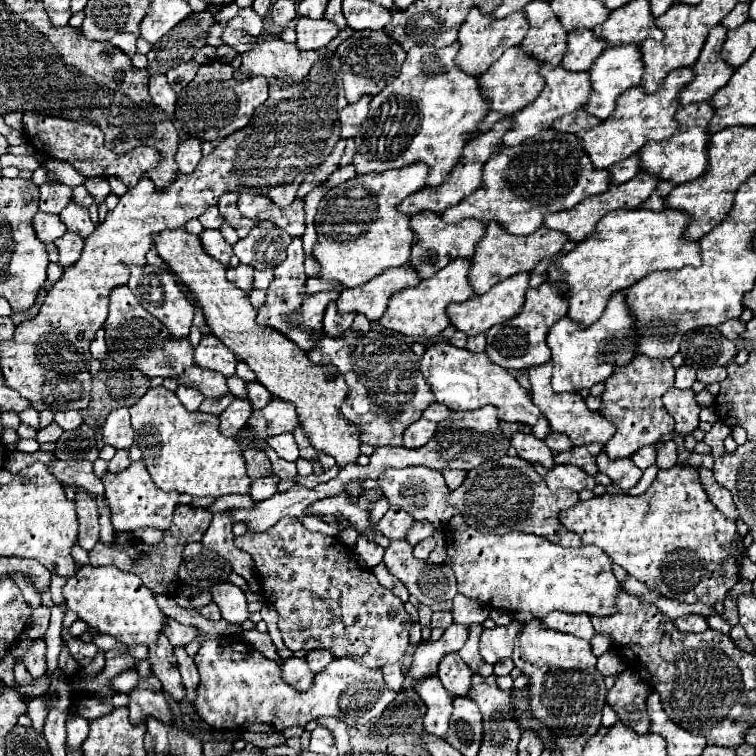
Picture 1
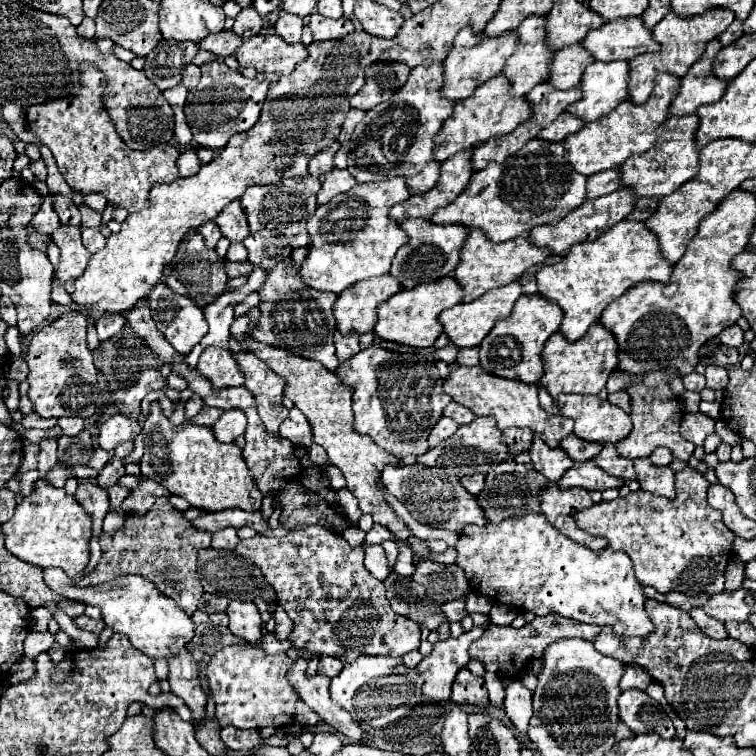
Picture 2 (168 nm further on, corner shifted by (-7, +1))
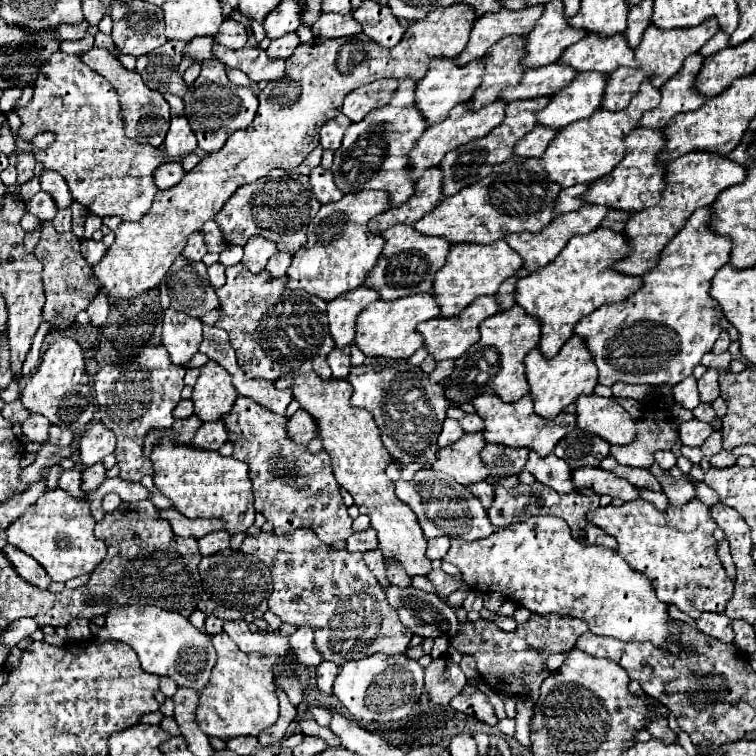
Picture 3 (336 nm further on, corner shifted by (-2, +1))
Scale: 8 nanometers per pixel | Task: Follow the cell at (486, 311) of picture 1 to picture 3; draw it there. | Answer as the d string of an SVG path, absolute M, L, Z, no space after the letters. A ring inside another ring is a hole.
M479 296L469 304L457 318L431 318L427 322L419 324L419 332L425 338L425 346L429 348L429 354L435 360L445 360L445 358L459 358L463 356L475 342L479 342L479 324L487 318L499 312L499 302L495 296Z

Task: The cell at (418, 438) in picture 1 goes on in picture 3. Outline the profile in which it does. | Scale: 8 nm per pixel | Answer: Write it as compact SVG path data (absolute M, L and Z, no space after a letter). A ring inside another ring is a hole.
M445 418L443 422L443 430L439 434L439 448L453 444L455 440L459 440L463 436L463 428L453 420L453 418Z

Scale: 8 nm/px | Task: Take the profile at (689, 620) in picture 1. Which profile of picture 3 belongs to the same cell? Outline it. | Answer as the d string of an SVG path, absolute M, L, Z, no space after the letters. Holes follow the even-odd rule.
M705 612L701 618L695 620L697 628L717 640L723 640L723 642L733 642L733 630L731 630L731 620L725 616L725 614L711 614L711 612Z

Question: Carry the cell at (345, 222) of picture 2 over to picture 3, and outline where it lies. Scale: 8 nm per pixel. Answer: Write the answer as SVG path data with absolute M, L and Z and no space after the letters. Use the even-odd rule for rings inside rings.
M361 190L345 194L339 202L323 204L307 228L307 244L293 254L293 262L287 270L287 288L301 288L329 302L339 294L361 286L367 274L377 266L385 246L385 238L371 234L367 222L389 206L389 194L383 190Z

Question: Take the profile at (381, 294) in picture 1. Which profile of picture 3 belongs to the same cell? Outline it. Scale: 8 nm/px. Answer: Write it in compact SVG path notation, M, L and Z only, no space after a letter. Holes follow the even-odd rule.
M359 286L327 304L329 330L337 348L345 348L353 342L357 316L375 300L379 300L379 292L375 288Z

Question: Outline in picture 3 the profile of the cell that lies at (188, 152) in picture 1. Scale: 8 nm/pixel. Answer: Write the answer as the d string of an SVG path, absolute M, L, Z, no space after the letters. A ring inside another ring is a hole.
M167 162L159 168L159 172L155 172L155 184L159 184L159 190L167 190L175 186L183 176L185 176L185 170L181 162Z

